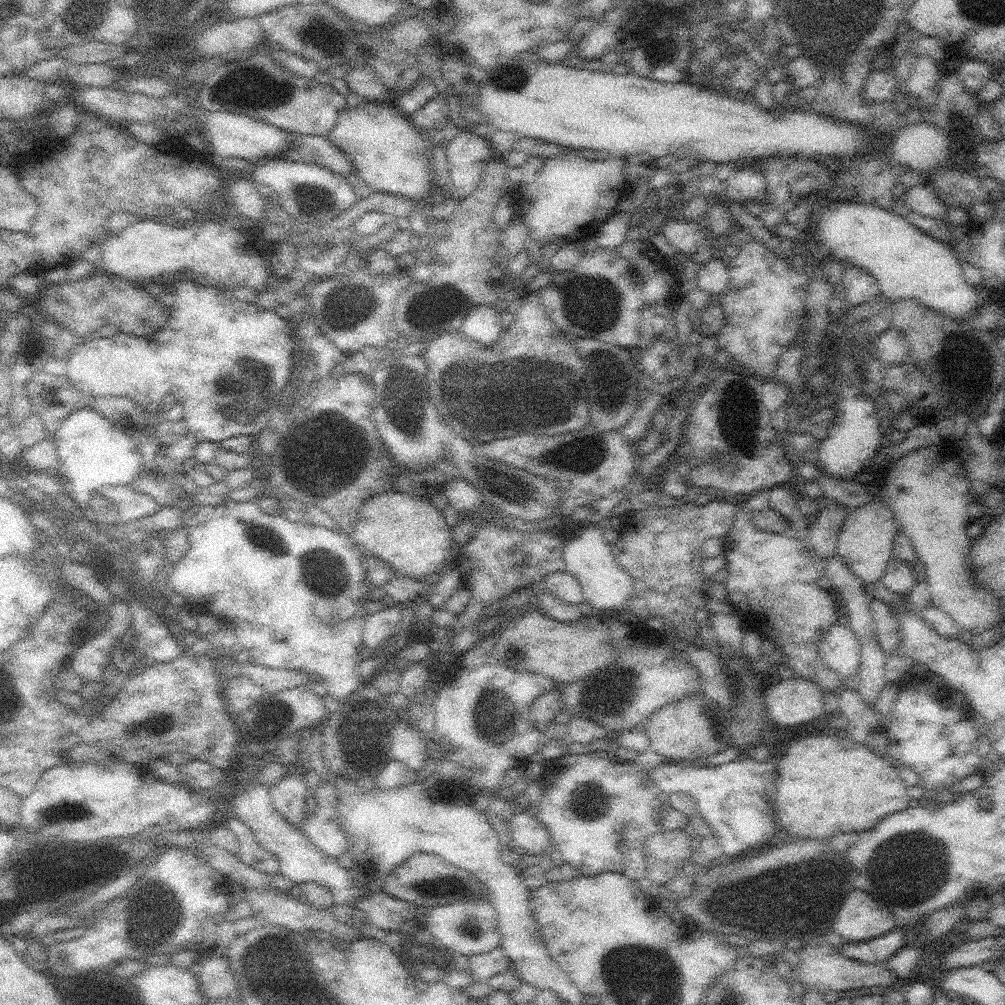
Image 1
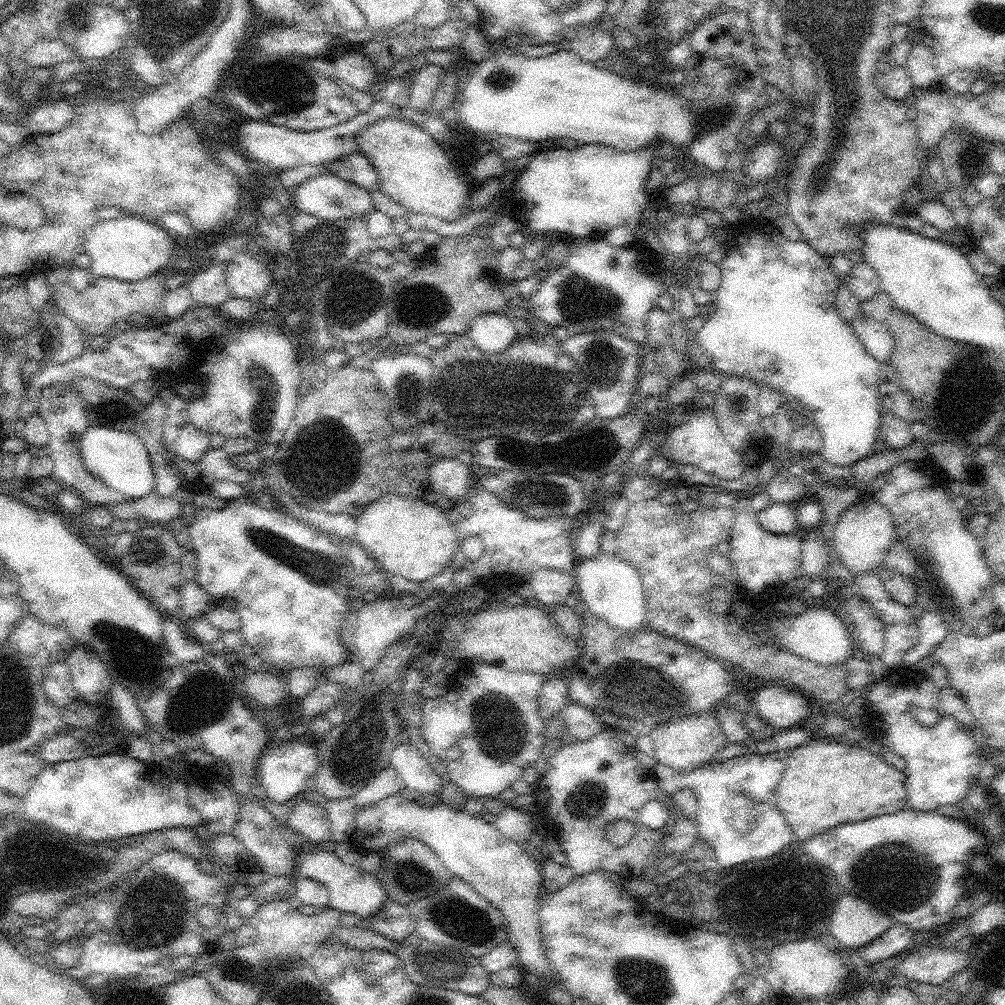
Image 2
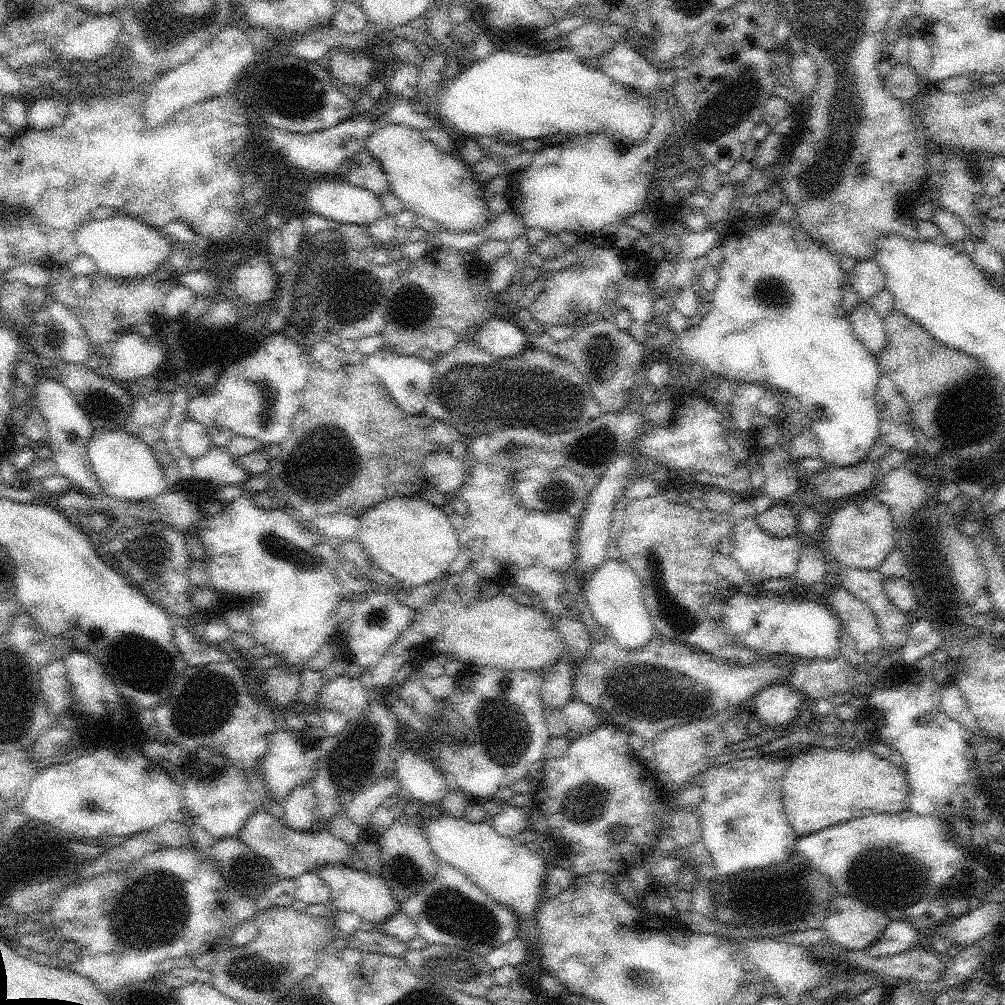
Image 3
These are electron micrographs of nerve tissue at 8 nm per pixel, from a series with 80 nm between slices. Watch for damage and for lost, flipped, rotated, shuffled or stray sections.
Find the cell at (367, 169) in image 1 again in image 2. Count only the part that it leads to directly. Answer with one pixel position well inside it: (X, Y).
(414, 170)

